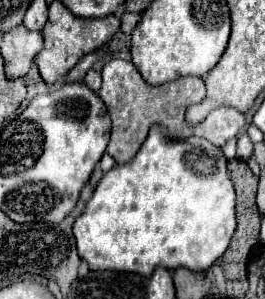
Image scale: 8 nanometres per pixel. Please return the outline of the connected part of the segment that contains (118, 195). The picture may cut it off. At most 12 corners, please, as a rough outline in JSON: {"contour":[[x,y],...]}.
{"contour":[[154,125],[74,221],[92,271],[206,271],[234,235],[220,149]]}

